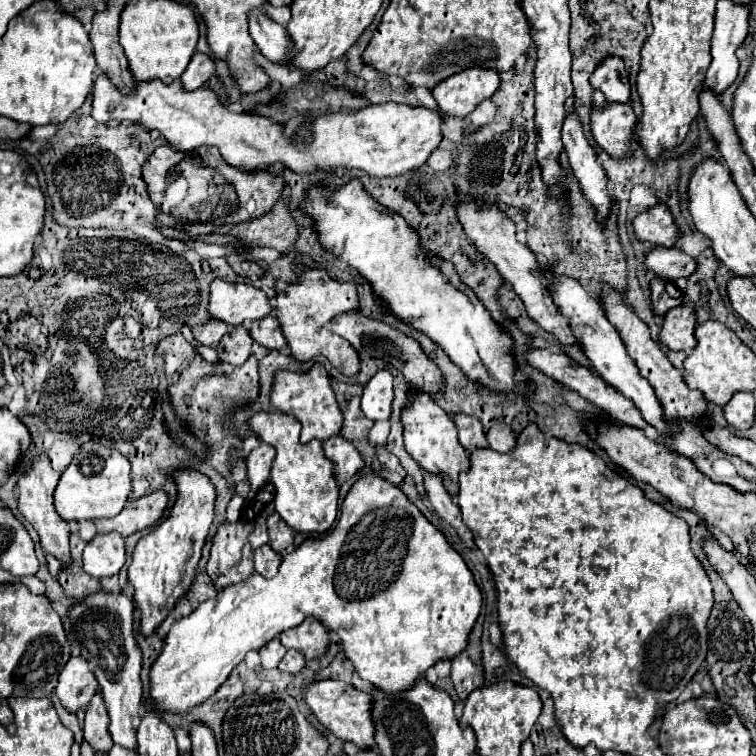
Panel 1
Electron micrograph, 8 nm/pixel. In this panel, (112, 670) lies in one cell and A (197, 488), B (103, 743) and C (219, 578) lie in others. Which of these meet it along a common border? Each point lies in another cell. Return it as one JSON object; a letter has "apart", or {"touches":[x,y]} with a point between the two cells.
{"A":{"touches":[133,604]},"B":{"touches":[107,716]},"C":"apart"}

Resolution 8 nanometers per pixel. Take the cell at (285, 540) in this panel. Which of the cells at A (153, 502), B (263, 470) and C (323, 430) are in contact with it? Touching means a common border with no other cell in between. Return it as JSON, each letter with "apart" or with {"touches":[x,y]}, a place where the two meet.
{"A":"apart","B":"apart","C":"apart"}

